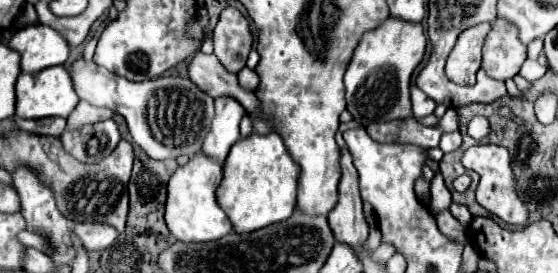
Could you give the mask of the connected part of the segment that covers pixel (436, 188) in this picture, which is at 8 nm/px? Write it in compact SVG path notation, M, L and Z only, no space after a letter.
M436 171L432 181L430 181L430 193L432 193L432 199L430 199L432 213L438 213L440 209L448 209L450 207L452 197L450 197L450 191L446 189L446 185L444 185L444 179L442 179L440 171Z

